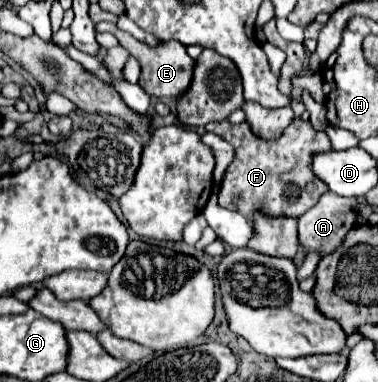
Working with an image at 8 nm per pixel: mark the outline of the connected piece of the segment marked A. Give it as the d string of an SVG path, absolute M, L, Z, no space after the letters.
M325 192L319 202L299 218L299 242L307 252L333 252L355 226L357 212L359 206L355 198Z

